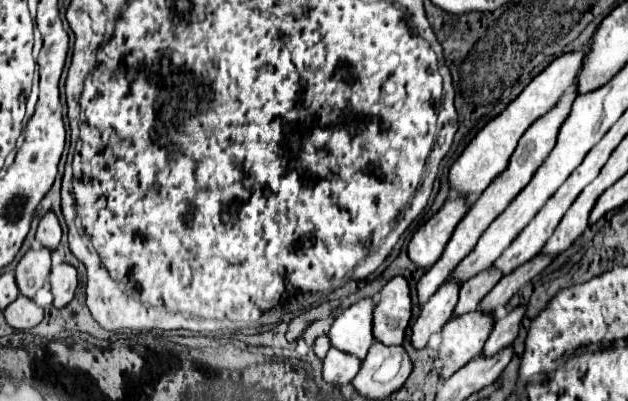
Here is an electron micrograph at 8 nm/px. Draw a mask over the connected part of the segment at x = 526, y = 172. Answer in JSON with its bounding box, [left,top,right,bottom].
[416,86,578,306]

